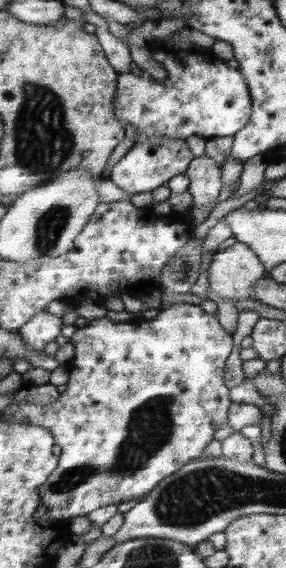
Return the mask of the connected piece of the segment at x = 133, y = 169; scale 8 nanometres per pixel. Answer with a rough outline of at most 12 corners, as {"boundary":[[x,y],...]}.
{"boundary":[[139,139],[111,180],[129,196],[152,193],[194,161],[186,141]]}

